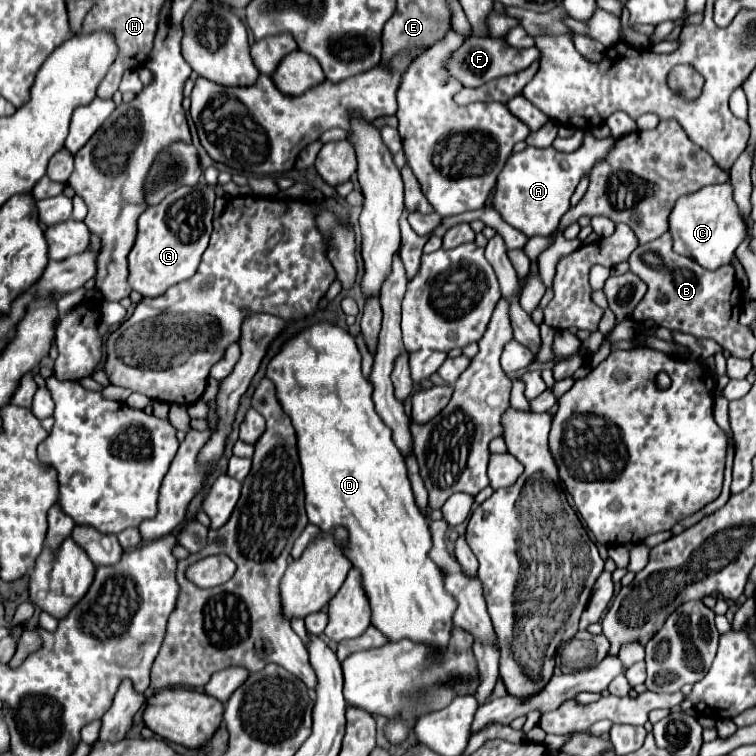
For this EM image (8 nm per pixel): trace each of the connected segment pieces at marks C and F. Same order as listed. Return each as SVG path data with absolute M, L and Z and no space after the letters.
M729 183L703 187L693 195L677 199L669 215L669 233L673 237L673 251L695 259L705 269L729 265L741 239L745 239L745 223L741 223L737 205L733 203L733 189Z
M469 37L459 47L459 51L451 55L447 65L449 65L451 75L455 75L463 83L463 87L481 87L483 83L487 83L491 79L517 73L539 59L541 59L541 51L537 47L513 51L513 47L505 47L501 37Z

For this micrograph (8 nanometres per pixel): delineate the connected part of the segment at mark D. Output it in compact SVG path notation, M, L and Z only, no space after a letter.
M327 321L315 323L281 345L279 353L267 363L265 377L273 381L277 401L295 427L309 523L329 533L333 533L337 527L347 529L349 543L343 543L343 555L363 575L363 587L373 611L371 623L391 641L407 637L433 649L443 649L451 637L451 617L457 605L455 599L451 599L443 589L441 569L427 555L431 549L429 525L415 505L407 467L391 439L391 431L377 415L371 401L373 387L361 375L361 353L357 339L349 331Z

